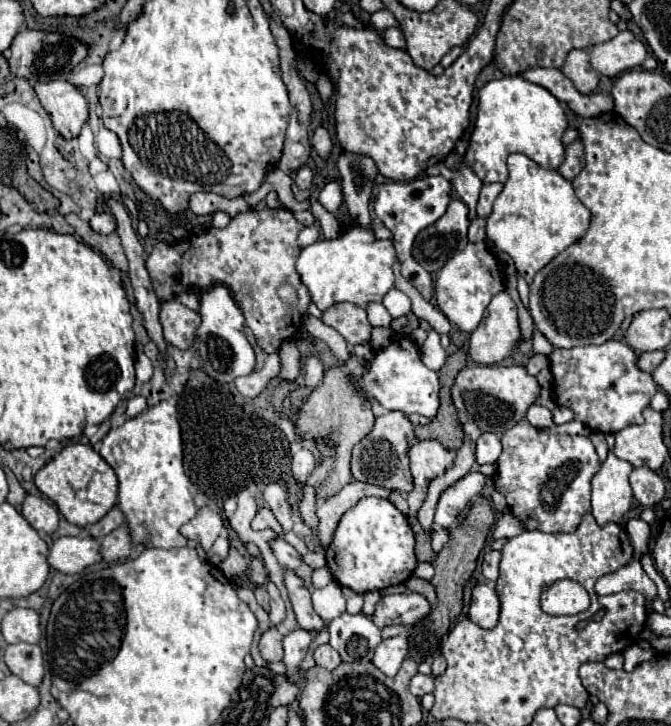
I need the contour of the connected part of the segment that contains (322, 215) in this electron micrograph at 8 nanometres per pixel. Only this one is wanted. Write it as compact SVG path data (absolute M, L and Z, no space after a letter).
M317 201L311 205L311 211L315 213L315 217L317 217L319 223L321 223L323 237L325 237L327 241L337 239L337 237L339 237L339 223L337 223L335 215L333 215L333 213L327 213L327 211L317 203Z

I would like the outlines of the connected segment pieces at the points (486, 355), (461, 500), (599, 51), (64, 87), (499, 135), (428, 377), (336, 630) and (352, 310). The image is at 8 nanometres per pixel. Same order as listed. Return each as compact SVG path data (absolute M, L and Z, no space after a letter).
M501 291L491 299L481 325L471 333L469 355L479 365L495 365L495 363L515 355L519 351L521 339L523 339L523 335L521 335L521 327L519 327L519 321L517 321L517 307L515 307L513 299L509 297L509 293Z
M471 471L463 479L447 487L437 503L435 527L443 527L443 529L453 527L457 523L457 517L467 509L469 501L481 493L483 485L485 485L485 475Z
M623 31L605 43L593 45L589 57L591 57L591 67L597 73L607 77L617 77L623 71L643 65L647 49L631 31Z
M65 79L37 83L35 93L37 93L43 109L49 113L53 127L65 139L77 137L81 131L81 125L89 117L87 99L83 97L83 93Z
M521 75L493 79L479 91L477 121L463 163L473 169L483 183L507 181L507 157L511 153L523 153L545 169L557 169L565 159L565 147L561 143L565 129L565 111L551 91Z
M395 337L387 349L375 353L369 363L369 371L363 377L363 389L369 397L377 399L389 411L403 411L407 415L417 413L433 419L439 409L439 379L437 373L423 365L417 345L409 337Z
M343 613L329 623L329 645L339 651L345 663L371 659L375 647L381 643L381 631L375 627L371 617L357 613Z
M335 305L333 309L327 309L323 313L323 323L335 327L349 347L363 345L371 341L371 323L367 321L367 313L363 309L357 309L357 305Z

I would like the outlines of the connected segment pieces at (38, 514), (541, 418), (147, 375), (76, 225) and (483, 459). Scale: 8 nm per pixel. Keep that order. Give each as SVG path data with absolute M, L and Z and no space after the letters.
M27 495L23 501L23 517L31 523L33 529L53 533L59 523L57 507L51 505L47 499L37 495Z
M531 405L529 407L529 411L527 411L527 419L529 419L529 423L531 425L535 425L535 427L553 427L555 423L553 423L553 413L549 411L549 409L545 409L545 407L541 407L541 405Z
M143 353L135 359L135 375L137 381L149 381L153 375L153 363Z
M69 213L69 215L65 215L65 219L91 249L103 253L121 271L127 271L127 257L125 257L125 251L123 251L123 245L121 245L121 239L117 237L117 233L111 233L111 235L95 233L91 229L89 221L83 221L77 213Z
M483 433L477 439L477 463L495 463L501 455L501 441L495 433Z

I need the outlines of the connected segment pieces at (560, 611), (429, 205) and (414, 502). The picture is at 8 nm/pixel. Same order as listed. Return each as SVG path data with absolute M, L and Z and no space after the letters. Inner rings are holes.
M563 579L541 595L541 609L549 615L575 615L589 609L589 593L577 581Z
M437 175L437 177L419 177L407 183L383 183L377 187L377 195L373 201L373 211L377 217L381 217L381 213L385 213L385 217L389 217L389 231L393 233L393 245L397 251L397 259L401 263L401 275L423 295L425 301L431 301L433 297L433 279L431 273L425 271L411 255L413 249L413 241L417 237L419 231L423 231L425 227L429 227L431 223L435 223L447 209L449 201L451 201L451 183ZM393 217L397 217L397 225L393 225Z
M417 441L409 449L409 469L413 475L413 491L407 493L409 513L415 515L425 499L427 485L433 477L441 475L453 465L453 453L447 451L439 441Z

